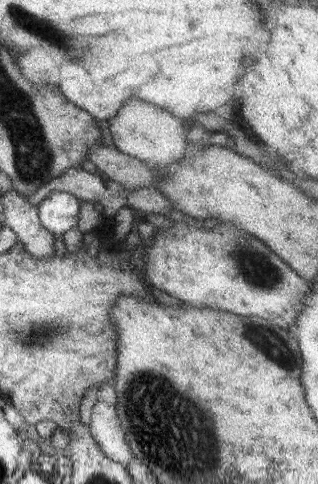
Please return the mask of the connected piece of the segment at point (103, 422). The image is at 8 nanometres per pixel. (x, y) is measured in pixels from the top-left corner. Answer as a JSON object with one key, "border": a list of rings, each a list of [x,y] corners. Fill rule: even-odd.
{"border":[[[98,399],[92,406],[88,428],[94,443],[108,459],[125,468],[135,460],[134,454],[130,452],[126,443],[120,420],[112,406]]]}

